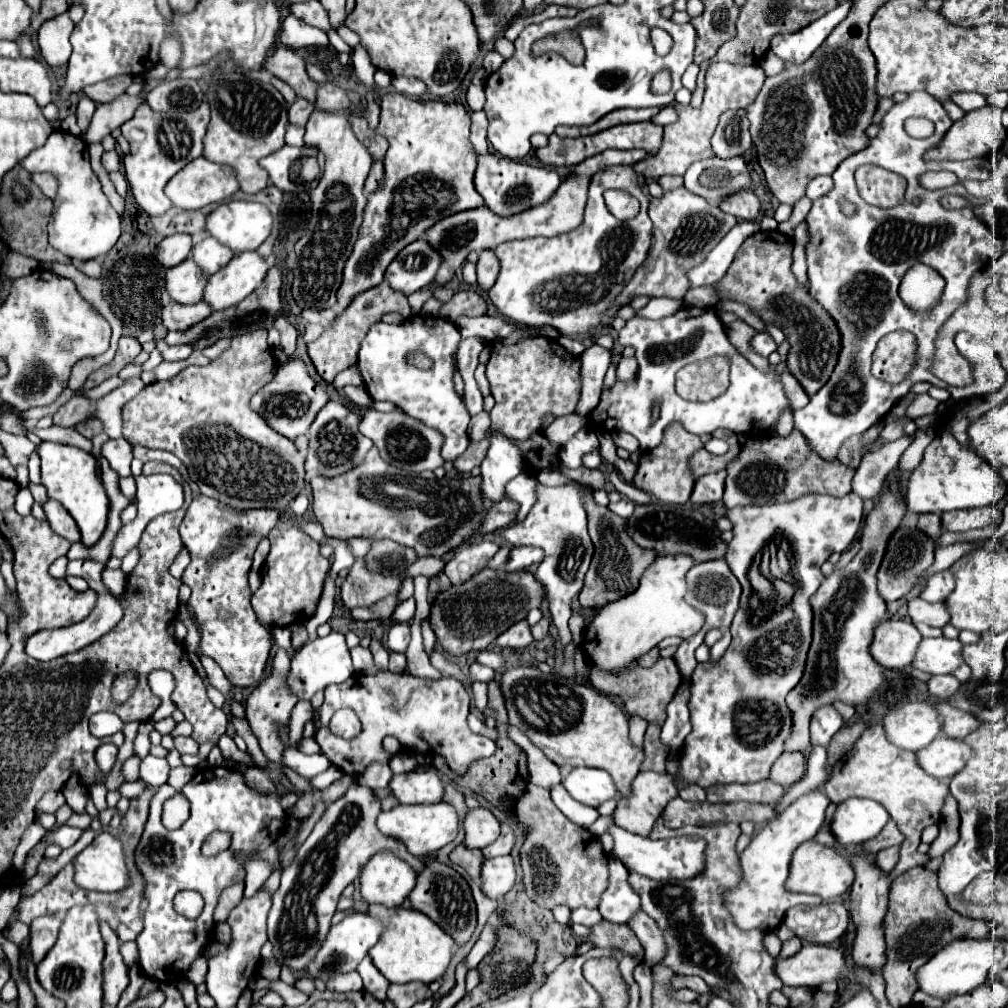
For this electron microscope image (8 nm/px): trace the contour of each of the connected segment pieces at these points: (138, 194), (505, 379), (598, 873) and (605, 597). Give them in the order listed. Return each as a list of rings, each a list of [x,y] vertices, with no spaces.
[[[143,102],[131,120],[127,120],[121,126],[123,136],[131,144],[131,152],[123,158],[125,166],[125,178],[131,186],[131,194],[135,196],[135,202],[149,214],[149,216],[163,216],[167,210],[173,208],[173,202],[165,196],[167,182],[191,160],[203,154],[203,138],[209,126],[209,104],[203,102],[199,110],[191,114],[179,114],[179,116],[163,116],[155,114],[147,102]]]
[[[521,338],[511,346],[491,352],[487,362],[487,380],[495,406],[491,424],[511,440],[529,440],[543,428],[545,416],[575,414],[581,398],[581,360],[569,354],[561,344],[549,338]]]
[[[527,784],[527,790],[515,804],[515,816],[527,826],[527,838],[521,848],[523,882],[529,898],[543,908],[565,904],[571,910],[585,906],[597,908],[599,894],[607,888],[607,858],[601,844],[589,830],[573,824],[551,800],[549,790]]]
[[[587,494],[585,504],[587,504],[587,518],[589,518],[589,536],[595,544],[595,554],[589,572],[585,576],[585,586],[579,594],[579,602],[583,608],[599,610],[609,602],[615,602],[635,592],[635,588],[639,586],[639,578],[655,562],[655,554],[651,554],[649,550],[639,550],[639,546],[635,546],[635,542],[631,542],[631,538],[627,538],[623,530],[625,520],[609,512],[609,508],[597,506],[591,494]]]

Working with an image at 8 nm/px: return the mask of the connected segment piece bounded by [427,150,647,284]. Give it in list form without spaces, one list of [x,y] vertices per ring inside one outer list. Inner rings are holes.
[[[605,150],[599,156],[591,156],[575,166],[575,172],[571,172],[565,178],[565,182],[559,186],[559,190],[547,202],[543,202],[535,208],[529,208],[525,212],[519,212],[515,216],[509,216],[509,218],[497,216],[487,206],[479,206],[479,208],[443,218],[443,222],[437,222],[431,228],[431,232],[427,232],[427,240],[431,242],[431,246],[435,246],[435,250],[439,250],[443,254],[443,266],[439,268],[439,274],[435,278],[437,284],[447,284],[453,278],[455,270],[465,262],[465,258],[471,250],[479,252],[485,248],[497,248],[499,244],[503,244],[507,240],[521,240],[521,238],[533,238],[533,236],[559,236],[563,232],[577,228],[583,222],[587,188],[589,188],[593,174],[607,166],[621,166],[621,164],[633,166],[635,162],[643,160],[645,156],[647,156],[645,150]]]

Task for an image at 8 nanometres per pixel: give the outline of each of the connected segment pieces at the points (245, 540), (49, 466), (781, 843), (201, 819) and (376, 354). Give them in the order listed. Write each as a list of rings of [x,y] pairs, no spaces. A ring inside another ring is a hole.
[[[195,482],[189,484],[195,496],[187,508],[179,532],[191,554],[191,564],[183,574],[183,582],[191,588],[189,608],[201,630],[199,652],[213,658],[233,686],[257,686],[269,660],[271,634],[255,618],[247,574],[259,540],[265,538],[279,522],[279,514],[275,514],[275,510],[239,512],[203,496]]]
[[[41,442],[37,454],[41,458],[41,480],[43,480],[43,486],[47,488],[49,498],[55,498],[57,502],[61,502],[63,508],[73,516],[83,536],[81,542],[87,548],[97,544],[105,530],[107,512],[109,512],[109,498],[99,478],[97,460],[85,450],[79,450],[75,446],[55,444],[55,442]]]
[[[823,790],[807,792],[805,796],[797,798],[793,804],[789,804],[785,808],[785,812],[781,816],[777,816],[775,820],[771,820],[757,836],[753,836],[751,844],[739,856],[741,868],[743,868],[743,880],[735,890],[727,892],[727,908],[733,914],[735,924],[741,930],[761,928],[761,930],[769,932],[781,924],[781,920],[789,908],[799,906],[799,904],[815,906],[815,904],[823,902],[821,898],[815,898],[815,896],[789,892],[785,888],[785,880],[787,880],[787,868],[791,862],[791,854],[795,852],[795,848],[799,844],[811,840],[819,832],[819,828],[825,820],[825,810],[827,810],[829,802],[831,800]]]
[[[207,766],[207,770],[195,774],[181,792],[191,802],[189,820],[173,832],[161,824],[161,806],[175,794],[173,786],[161,786],[151,800],[149,820],[135,852],[135,862],[147,880],[145,898],[149,900],[143,916],[145,928],[135,940],[139,965],[149,978],[155,978],[157,982],[179,978],[179,974],[187,972],[201,956],[211,940],[209,934],[215,928],[213,912],[221,892],[235,882],[245,882],[245,866],[249,862],[263,860],[271,864],[273,870],[283,870],[277,838],[283,834],[283,828],[287,828],[287,812],[281,808],[281,792],[277,788],[273,792],[261,792],[251,788],[241,772],[225,766]],[[215,830],[231,832],[231,848],[213,858],[205,858],[201,854],[201,844]],[[183,888],[199,892],[205,900],[203,914],[197,920],[185,920],[173,910],[173,896]]]
[[[411,316],[401,324],[377,322],[371,326],[359,350],[359,370],[367,392],[373,400],[389,400],[403,412],[421,420],[425,426],[439,430],[445,438],[441,456],[455,462],[469,446],[467,426],[469,412],[463,400],[453,390],[453,350],[459,344],[459,330],[453,322],[433,316]],[[421,350],[433,360],[431,370],[417,370],[405,362],[405,354]]]

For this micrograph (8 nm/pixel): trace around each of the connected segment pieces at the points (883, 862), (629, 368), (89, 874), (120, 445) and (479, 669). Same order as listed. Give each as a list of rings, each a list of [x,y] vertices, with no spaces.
[[[891,846],[891,848],[877,852],[875,862],[879,862],[879,866],[883,866],[883,870],[891,872],[895,868],[895,864],[899,862],[899,846]]]
[[[621,358],[619,366],[617,366],[617,380],[621,382],[631,382],[637,374],[637,362],[635,358]]]
[[[99,832],[73,862],[75,882],[85,890],[121,892],[131,886],[123,844],[109,832]]]
[[[107,440],[103,444],[103,450],[101,454],[109,460],[111,468],[121,476],[131,476],[131,460],[133,460],[133,454],[131,454],[131,444],[127,440]]]
[[[473,662],[471,668],[469,668],[469,674],[471,674],[472,681],[490,682],[495,677],[493,668],[489,666],[483,666],[479,662]]]

